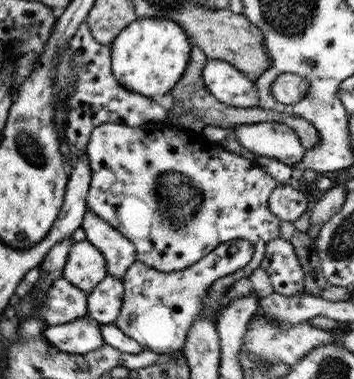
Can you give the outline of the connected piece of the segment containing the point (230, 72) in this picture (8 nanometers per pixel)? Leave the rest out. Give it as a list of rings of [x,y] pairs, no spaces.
[[[209,59],[204,64],[202,77],[206,89],[224,105],[254,107],[258,103],[254,79],[227,61]]]

